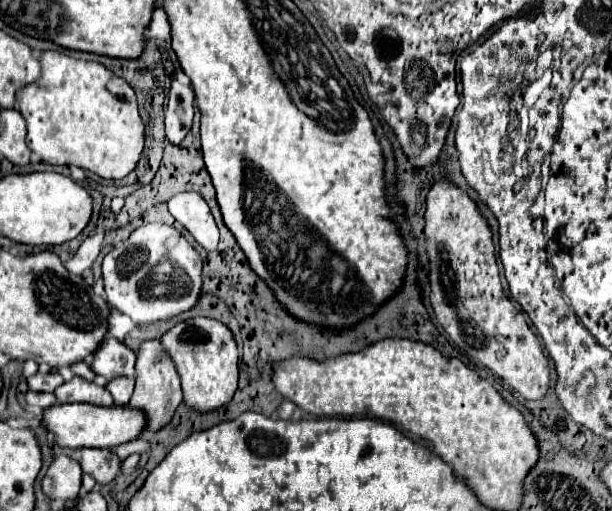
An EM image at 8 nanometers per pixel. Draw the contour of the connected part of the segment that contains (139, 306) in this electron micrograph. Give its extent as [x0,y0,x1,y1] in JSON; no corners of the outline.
[103,223,201,323]

